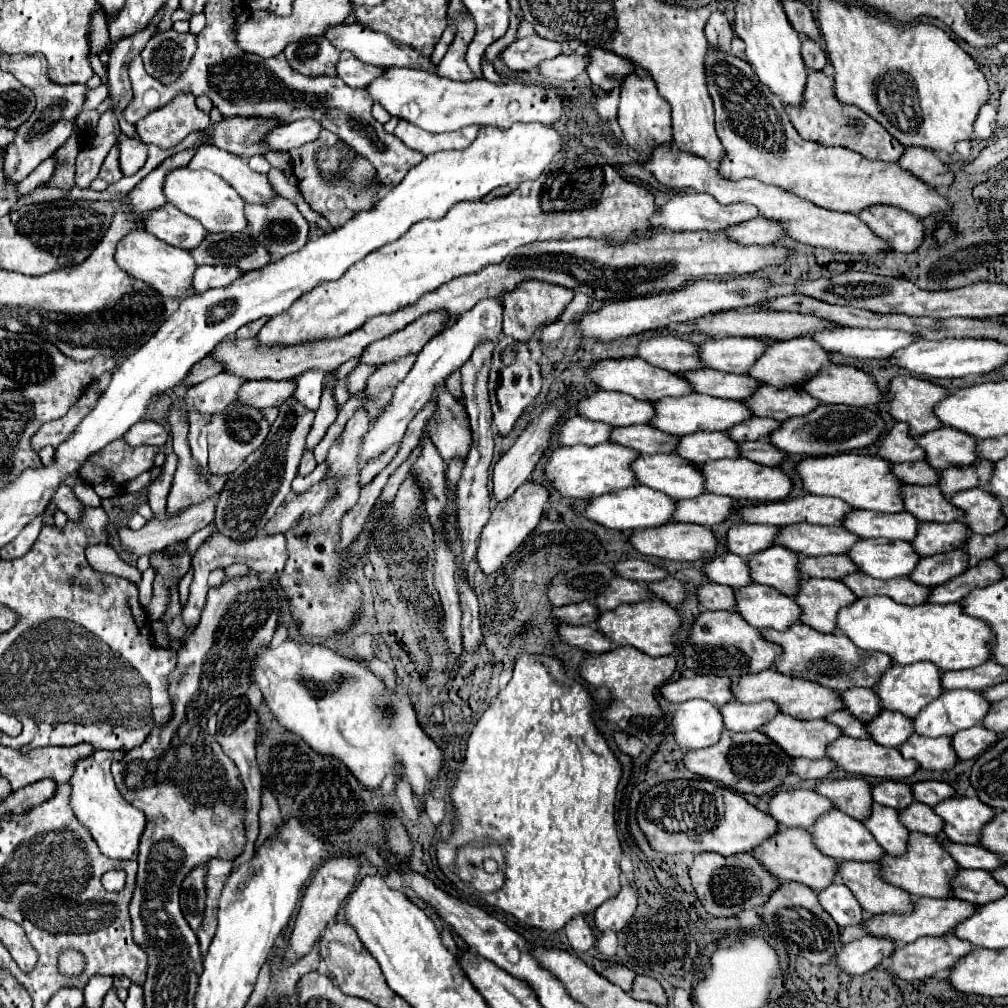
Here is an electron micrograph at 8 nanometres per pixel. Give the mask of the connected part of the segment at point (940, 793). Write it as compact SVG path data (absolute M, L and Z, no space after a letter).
M922 781L912 785L912 793L916 795L916 799L920 803L926 803L930 807L936 807L938 803L946 801L948 797L954 797L956 791L952 785L948 783L940 783L940 781Z

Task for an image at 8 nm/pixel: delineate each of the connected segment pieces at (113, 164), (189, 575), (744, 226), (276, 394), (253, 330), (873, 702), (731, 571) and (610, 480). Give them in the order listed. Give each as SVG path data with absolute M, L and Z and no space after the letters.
M114 147L106 159L104 159L104 165L98 173L100 179L104 179L106 183L116 183L120 177L122 177L122 171L120 171L120 165L118 165L118 147Z
M190 566L188 572L180 580L180 583L179 583L179 598L180 598L180 604L181 604L181 613L182 613L182 609L187 604L189 587L192 582L192 579L193 579L193 568Z
M756 217L752 221L732 225L724 229L724 233L728 235L728 239L732 239L738 245L772 245L784 235L784 229L780 227L780 223Z
M246 381L238 391L238 403L266 409L266 407L278 407L284 399L288 399L294 393L296 385L292 381Z
M256 319L256 321L248 323L248 325L244 325L244 327L236 333L236 337L254 337L254 335L264 327L266 321L268 321L268 319Z
M854 687L848 691L842 691L842 699L846 703L846 709L852 711L858 719L864 719L870 723L880 711L880 697L874 689L864 689L864 687Z
M734 553L712 557L706 563L706 575L710 577L710 581L728 585L732 589L742 589L746 585L752 585L748 561Z
M600 443L594 447L588 447L588 445L560 447L550 455L546 463L546 477L550 485L566 497L594 499L604 493L640 485L636 479L636 473L632 471L632 463L636 461L636 455L638 455L636 449L628 449L618 443Z

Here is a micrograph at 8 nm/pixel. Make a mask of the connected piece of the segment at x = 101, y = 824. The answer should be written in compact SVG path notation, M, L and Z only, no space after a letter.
M94 751L92 755L80 759L70 777L70 807L76 819L90 831L92 839L98 843L98 849L112 859L136 859L138 855L138 839L144 831L146 819L144 813L132 807L114 787L110 775L110 763L114 759L122 759L122 751Z

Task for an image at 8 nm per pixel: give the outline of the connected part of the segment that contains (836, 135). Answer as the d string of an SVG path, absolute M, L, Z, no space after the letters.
M822 71L808 73L808 81L804 87L804 97L802 97L800 107L786 107L786 111L788 111L790 123L800 133L800 137L816 141L824 147L832 147L832 145L848 147L864 155L866 159L874 159L874 161L898 161L898 157L904 151L904 145L892 135L888 135L888 131L880 127L880 123L864 115L860 107L840 103L832 91L832 79L826 77Z

